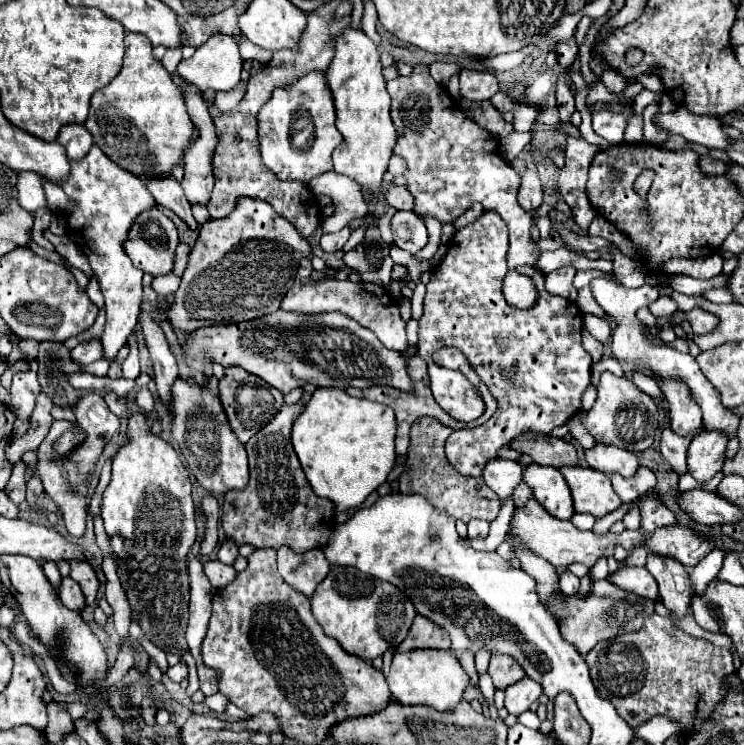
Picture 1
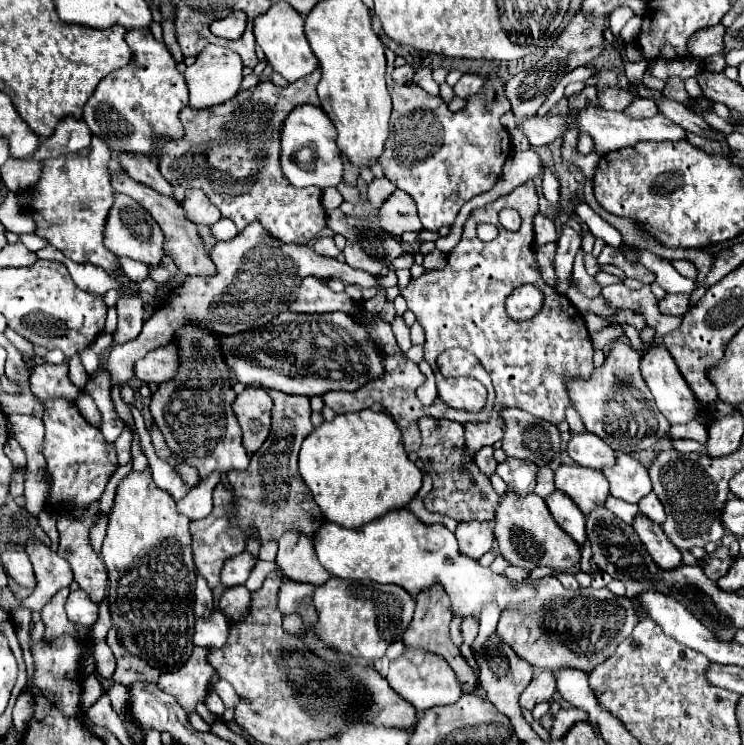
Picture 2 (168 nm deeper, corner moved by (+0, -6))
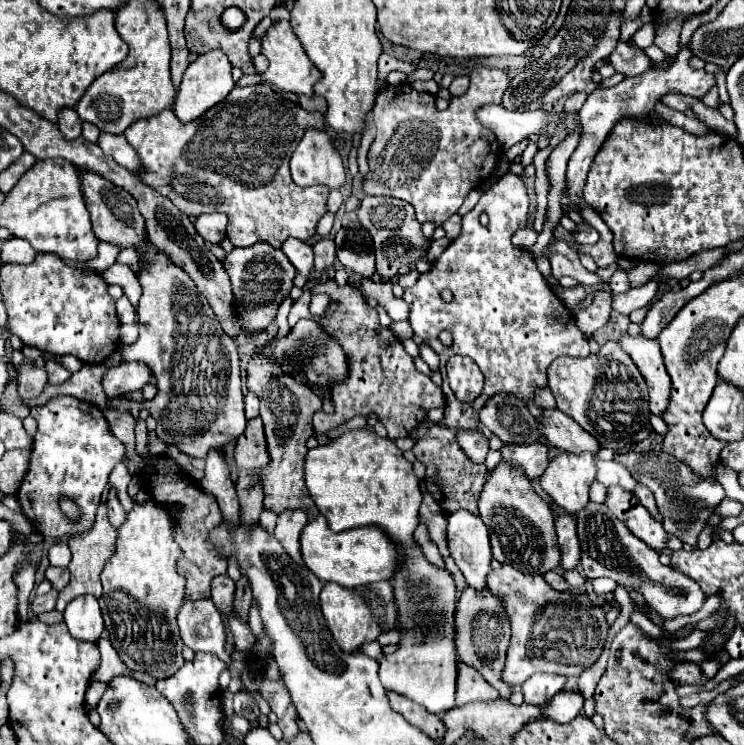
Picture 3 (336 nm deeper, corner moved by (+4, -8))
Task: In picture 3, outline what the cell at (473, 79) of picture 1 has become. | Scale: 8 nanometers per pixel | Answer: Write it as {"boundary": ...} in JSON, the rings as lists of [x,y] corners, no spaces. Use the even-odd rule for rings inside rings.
{"boundary":[[[467,75],[455,77],[453,83],[449,85],[449,93],[451,93],[451,95],[463,95],[463,93],[467,91],[467,87],[469,87],[469,77],[467,77]]]}

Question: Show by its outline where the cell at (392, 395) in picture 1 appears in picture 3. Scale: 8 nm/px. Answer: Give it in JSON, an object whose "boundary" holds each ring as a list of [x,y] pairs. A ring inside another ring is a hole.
{"boundary":[[[327,279],[319,285],[313,285],[311,295],[327,295],[331,301],[339,301],[339,307],[335,311],[327,311],[317,319],[319,325],[323,325],[323,331],[331,331],[333,337],[347,357],[347,379],[341,383],[337,381],[331,387],[331,401],[335,403],[335,413],[315,413],[313,417],[313,431],[327,433],[355,415],[377,415],[381,417],[381,423],[385,425],[389,439],[407,437],[413,433],[413,429],[419,427],[419,423],[425,419],[427,411],[431,407],[443,407],[445,395],[441,387],[437,387],[429,377],[425,377],[421,371],[415,369],[413,359],[405,353],[403,345],[397,343],[397,339],[387,333],[379,325],[377,311],[367,305],[363,293],[355,285],[343,285],[339,287],[335,279]],[[327,317],[333,319],[333,329],[327,325]]]}

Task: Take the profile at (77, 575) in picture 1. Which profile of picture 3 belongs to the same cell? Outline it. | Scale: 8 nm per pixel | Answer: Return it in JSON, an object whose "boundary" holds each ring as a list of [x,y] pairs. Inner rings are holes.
{"boundary":[[[101,503],[99,505],[99,511],[97,511],[95,527],[87,535],[75,535],[75,539],[69,539],[69,549],[71,549],[71,555],[73,555],[71,557],[71,563],[69,563],[71,581],[59,593],[59,599],[57,599],[57,609],[59,611],[65,611],[67,603],[73,601],[75,597],[81,597],[81,595],[101,597],[101,581],[99,581],[99,575],[101,575],[105,563],[115,555],[115,539],[117,539],[117,529],[107,519],[107,505]]]}

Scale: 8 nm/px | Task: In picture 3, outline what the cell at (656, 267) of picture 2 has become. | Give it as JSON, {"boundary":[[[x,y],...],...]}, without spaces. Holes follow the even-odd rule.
{"boundary":[[[579,223],[575,231],[571,231],[571,237],[579,245],[595,245],[599,241],[597,229],[593,229],[589,223]]]}

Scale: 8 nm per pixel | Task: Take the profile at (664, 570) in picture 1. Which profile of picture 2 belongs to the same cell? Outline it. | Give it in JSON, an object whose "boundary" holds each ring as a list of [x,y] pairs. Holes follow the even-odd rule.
{"boundary":[[[639,513],[633,529],[661,571],[675,571],[681,567],[681,553],[675,549],[675,545],[671,545],[671,541],[667,541],[661,525],[649,521]]]}

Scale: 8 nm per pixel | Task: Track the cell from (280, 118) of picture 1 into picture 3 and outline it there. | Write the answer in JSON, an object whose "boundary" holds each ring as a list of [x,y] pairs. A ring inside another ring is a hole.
{"boundary":[[[307,131],[291,157],[291,175],[299,187],[327,185],[339,189],[345,183],[341,155],[331,147],[327,131]]]}

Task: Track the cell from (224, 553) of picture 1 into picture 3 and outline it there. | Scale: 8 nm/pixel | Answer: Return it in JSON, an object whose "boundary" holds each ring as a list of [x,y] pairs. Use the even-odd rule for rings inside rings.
{"boundary":[[[217,575],[211,583],[211,601],[225,617],[231,617],[233,597],[235,597],[235,583],[227,575]]]}

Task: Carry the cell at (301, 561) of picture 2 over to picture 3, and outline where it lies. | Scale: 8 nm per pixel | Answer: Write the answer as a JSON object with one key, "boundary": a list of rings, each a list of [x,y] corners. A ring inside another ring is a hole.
{"boundary":[[[285,509],[277,515],[277,527],[275,537],[279,543],[283,543],[285,551],[291,555],[291,559],[301,563],[301,551],[299,551],[299,535],[303,527],[307,525],[307,513],[299,509]]]}

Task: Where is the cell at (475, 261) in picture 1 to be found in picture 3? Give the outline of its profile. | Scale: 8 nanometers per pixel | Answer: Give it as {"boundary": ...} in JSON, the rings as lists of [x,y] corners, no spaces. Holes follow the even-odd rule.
{"boundary":[[[507,173],[505,177],[497,179],[493,187],[489,187],[479,203],[463,217],[463,231],[461,235],[443,251],[439,261],[433,263],[433,271],[425,273],[419,277],[419,281],[405,289],[403,299],[411,307],[409,323],[419,335],[441,359],[441,371],[445,371],[447,359],[453,355],[467,355],[471,357],[483,377],[485,377],[485,387],[481,395],[471,403],[463,405],[455,395],[447,395],[447,407],[445,407],[445,423],[449,427],[467,427],[467,429],[479,429],[479,417],[477,411],[487,403],[487,399],[495,393],[511,393],[523,401],[531,401],[535,389],[547,387],[547,367],[553,363],[553,359],[561,355],[571,355],[571,357],[587,357],[589,355],[589,343],[587,337],[575,327],[573,313],[563,305],[563,301],[551,291],[547,279],[539,273],[533,257],[529,251],[517,249],[511,245],[511,235],[527,225],[527,209],[529,209],[529,199],[525,193],[523,181]],[[481,215],[487,217],[487,223],[481,221]],[[451,289],[453,291],[453,301],[445,303],[441,299],[441,291]],[[439,331],[451,331],[453,333],[453,347],[443,347],[439,341]]]}

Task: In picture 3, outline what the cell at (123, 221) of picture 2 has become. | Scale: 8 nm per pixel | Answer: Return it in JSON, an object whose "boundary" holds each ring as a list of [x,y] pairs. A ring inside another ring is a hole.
{"boundary":[[[79,169],[81,175],[81,191],[83,191],[83,199],[85,205],[91,213],[91,221],[93,221],[93,231],[97,235],[97,239],[101,241],[109,241],[121,247],[135,247],[137,243],[141,243],[141,239],[145,239],[145,219],[141,217],[139,209],[137,209],[137,201],[123,191],[121,187],[113,185],[111,181],[107,181],[105,177],[93,173],[93,171],[85,171]]]}

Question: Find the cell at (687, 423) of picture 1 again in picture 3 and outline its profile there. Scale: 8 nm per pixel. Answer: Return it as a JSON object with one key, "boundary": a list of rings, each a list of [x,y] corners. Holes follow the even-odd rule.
{"boundary":[[[621,335],[619,339],[623,351],[633,359],[641,375],[645,377],[645,383],[649,387],[649,407],[651,413],[661,415],[667,407],[669,391],[671,391],[671,379],[665,371],[665,363],[659,351],[657,339],[647,339],[643,335],[631,337],[631,335]]]}

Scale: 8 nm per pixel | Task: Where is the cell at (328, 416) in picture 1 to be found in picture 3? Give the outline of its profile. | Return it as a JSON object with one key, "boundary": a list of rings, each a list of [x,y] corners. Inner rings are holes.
{"boundary":[[[357,429],[347,431],[333,439],[329,445],[319,445],[309,449],[305,461],[305,483],[307,489],[321,511],[327,523],[331,523],[331,531],[347,531],[365,525],[383,527],[385,535],[393,541],[399,551],[399,569],[391,577],[393,597],[397,605],[397,629],[407,629],[399,639],[399,647],[395,653],[381,659],[379,679],[387,691],[395,691],[435,715],[443,715],[445,711],[455,707],[455,689],[457,689],[457,663],[459,655],[455,649],[455,609],[461,597],[461,591],[455,585],[453,575],[447,569],[439,569],[429,563],[421,551],[421,545],[415,541],[413,533],[419,525],[419,505],[421,505],[421,491],[419,479],[413,473],[413,465],[403,457],[397,445],[387,439],[379,437],[375,431]]]}

